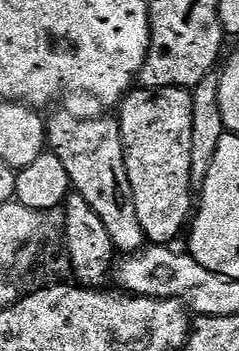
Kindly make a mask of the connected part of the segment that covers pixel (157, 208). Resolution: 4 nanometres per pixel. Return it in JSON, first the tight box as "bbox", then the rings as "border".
{"bbox":[117,87,193,246],"border":[[[136,87],[121,101],[117,113],[119,129],[123,135],[125,166],[129,186],[133,186],[133,206],[137,206],[137,222],[141,222],[144,237],[152,245],[167,246],[179,235],[184,235],[193,212],[193,185],[189,170],[189,154],[193,150],[193,102],[191,92],[185,88]]]}

